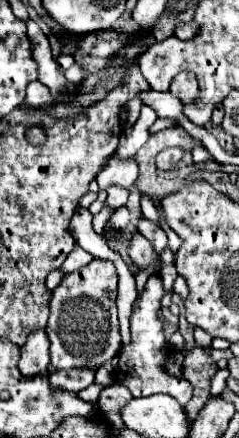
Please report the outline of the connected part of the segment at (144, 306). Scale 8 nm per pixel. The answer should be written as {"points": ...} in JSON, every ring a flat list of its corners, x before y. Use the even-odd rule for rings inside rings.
{"points":[[151,275,145,283,141,299,133,305,133,315,131,315,131,343,123,347,119,355,119,369,117,369,117,383,125,385,133,397,149,397,155,393,167,393,175,397,181,405,187,405,191,399,191,383,187,379,177,379,171,377,163,371,163,361,169,357,169,347,163,337,163,327,161,319,157,317,157,311,161,309,159,301,165,295,163,283,159,275]]}

